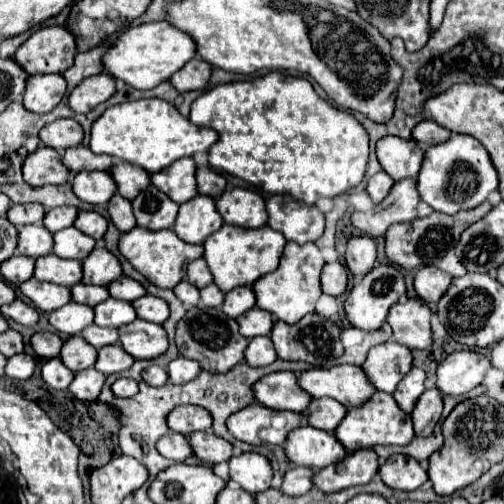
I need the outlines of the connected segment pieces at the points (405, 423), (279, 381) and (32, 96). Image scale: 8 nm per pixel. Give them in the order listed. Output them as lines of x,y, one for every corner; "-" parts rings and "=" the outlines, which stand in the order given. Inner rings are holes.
375,392
365,404
355,406
347,412
347,416
337,426
335,436
339,438
339,442
343,442
343,446
347,446
349,452
355,452
359,448
373,448
377,444
405,446
415,438
415,430
413,430
411,416
399,408
399,404
395,402
395,398
391,394
-
349,446
353,446
353,448
349,448
=
285,370
267,374
255,382
255,400
267,408
303,412
313,398
297,384
297,376
=
33,74
27,80
23,106
31,112
51,112
67,92
67,82
61,74

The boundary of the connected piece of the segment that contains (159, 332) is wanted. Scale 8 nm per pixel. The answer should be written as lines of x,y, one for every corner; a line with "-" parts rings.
135,318
131,324
119,328
119,342
135,360
153,360
169,348
165,328
141,318

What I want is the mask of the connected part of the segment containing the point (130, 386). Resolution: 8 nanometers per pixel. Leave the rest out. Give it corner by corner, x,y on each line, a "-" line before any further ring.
117,378
117,380
113,382
111,390
113,390
113,394
119,396
119,398
131,398
131,396
135,396
135,394
139,392
139,384
137,384
137,380
133,380
133,378

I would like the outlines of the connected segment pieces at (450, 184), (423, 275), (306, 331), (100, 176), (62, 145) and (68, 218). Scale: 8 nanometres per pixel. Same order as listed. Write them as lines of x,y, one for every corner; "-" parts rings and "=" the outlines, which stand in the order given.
453,134
447,142
427,148
425,160
417,178
417,190
433,210
455,214
459,210
475,208
483,204
497,188
497,170
489,158
489,152
479,140
465,134
=
425,266
415,274
415,290
425,302
439,302
453,276
437,266
=
307,314
303,316
297,324
287,324
287,322
275,322
271,340
275,344
275,352
281,360
301,360
309,362
313,366
335,366
337,360
343,356
345,348
341,344
341,332
343,328
335,324
333,320
317,314
=
79,172
73,180
73,192
87,204
105,204
117,192
111,172
=
59,118
57,122
47,124
41,132
39,138
45,146
51,146
55,150
67,150
73,146
79,146
83,142
83,126
75,118
=
59,206
59,208
51,208
51,210
47,212
43,224
45,224
45,228
47,228
49,232
55,234
55,232
59,232
59,230
63,230
63,228
73,226
77,214
79,214
79,210
77,210
75,206

